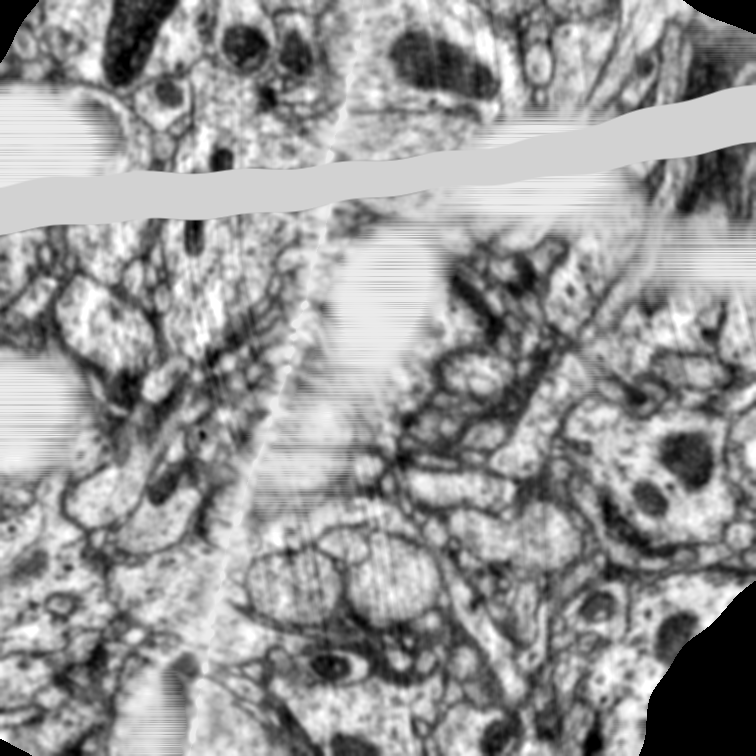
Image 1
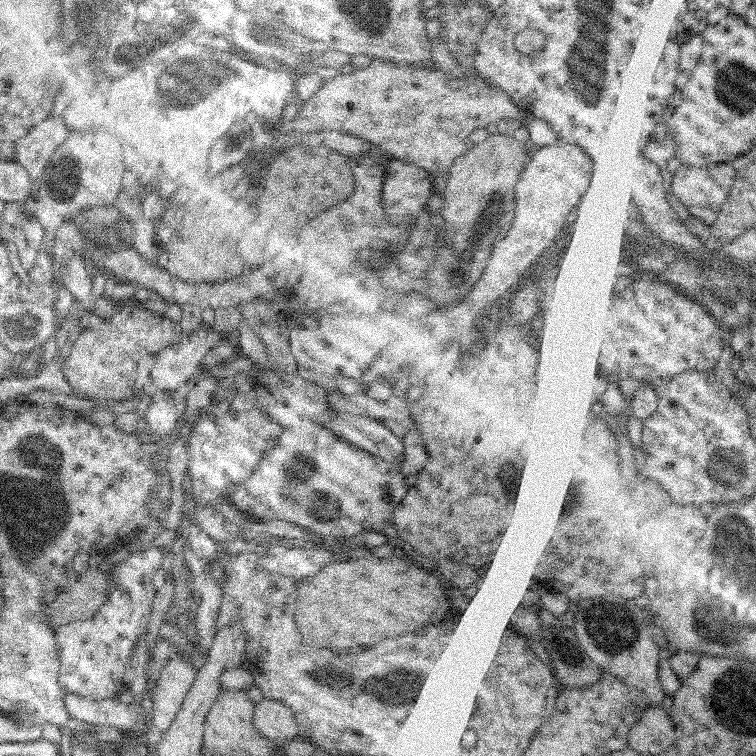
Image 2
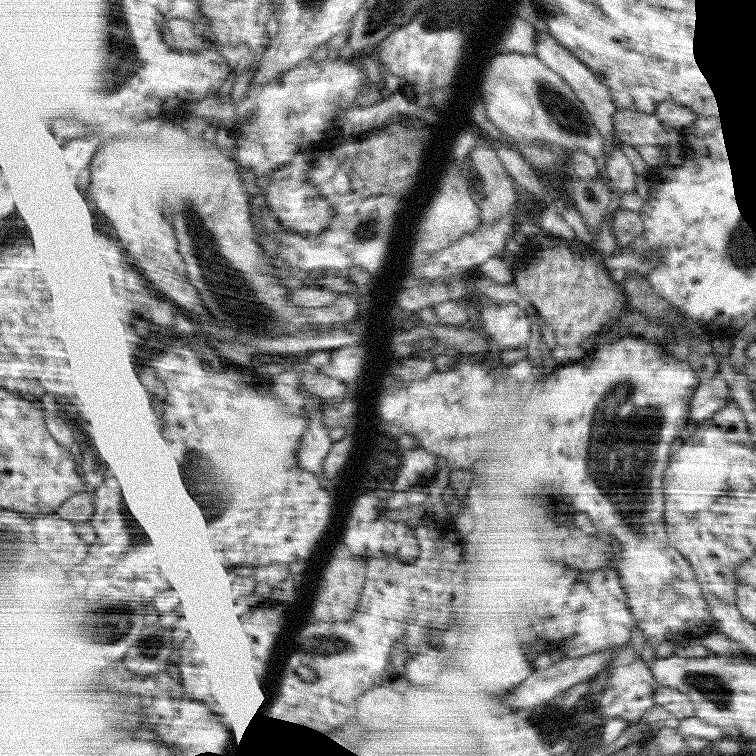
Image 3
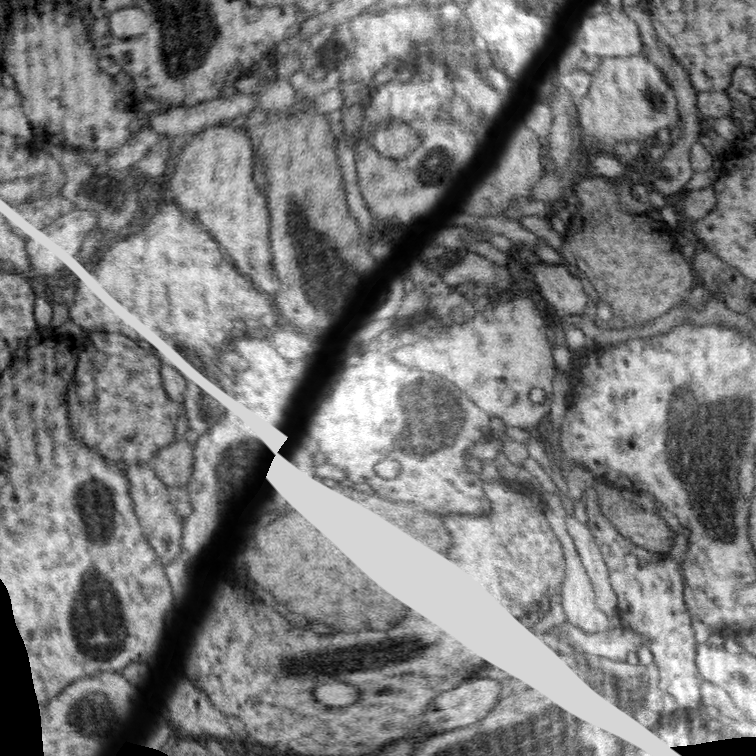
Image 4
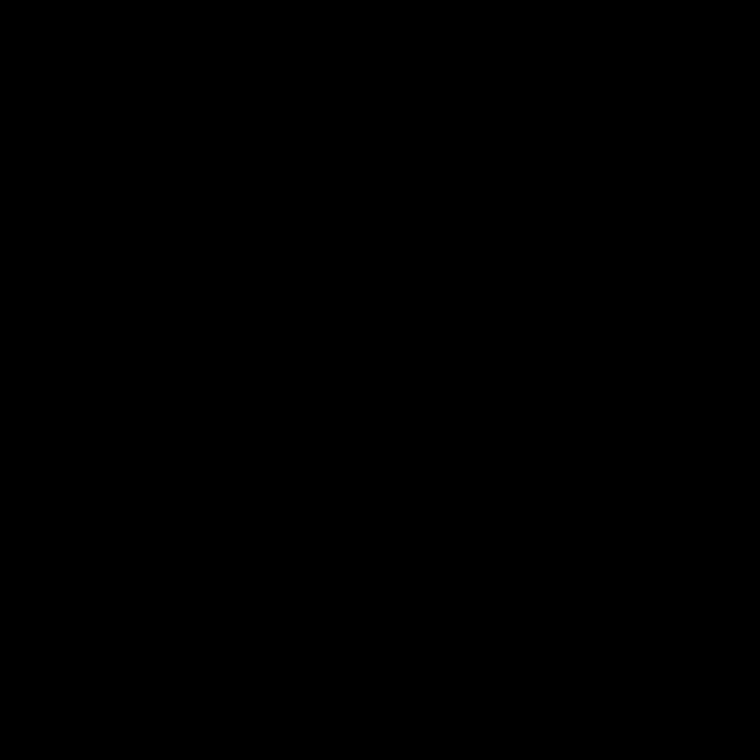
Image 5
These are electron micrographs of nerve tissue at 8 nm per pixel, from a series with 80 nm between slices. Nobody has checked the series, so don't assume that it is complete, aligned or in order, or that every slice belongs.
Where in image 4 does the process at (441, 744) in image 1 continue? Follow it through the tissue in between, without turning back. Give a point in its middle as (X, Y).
(633, 96)

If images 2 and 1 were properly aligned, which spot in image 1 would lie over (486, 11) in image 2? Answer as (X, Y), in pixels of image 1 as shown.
(86, 642)

